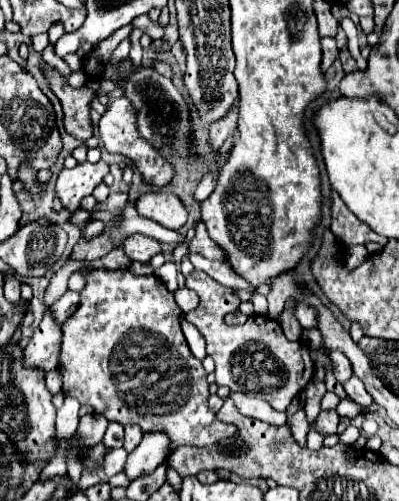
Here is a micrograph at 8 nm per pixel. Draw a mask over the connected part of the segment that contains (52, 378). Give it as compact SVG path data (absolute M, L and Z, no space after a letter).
M52 369L52 373L46 373L46 387L50 393L60 393L62 377L60 377L58 369Z

